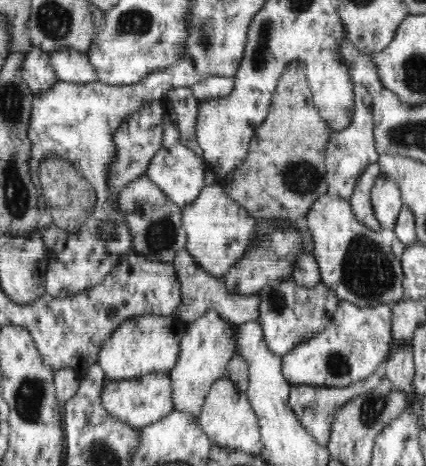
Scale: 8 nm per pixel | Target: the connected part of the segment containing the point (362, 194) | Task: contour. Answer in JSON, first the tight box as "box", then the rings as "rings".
{"box":[349,163,383,232],"rings":[[[378,163],[369,165],[363,175],[359,177],[355,187],[353,187],[353,195],[349,197],[351,207],[353,208],[356,218],[369,229],[375,232],[383,232],[381,223],[375,217],[372,203],[370,200],[370,191],[375,180],[381,175]]]}

